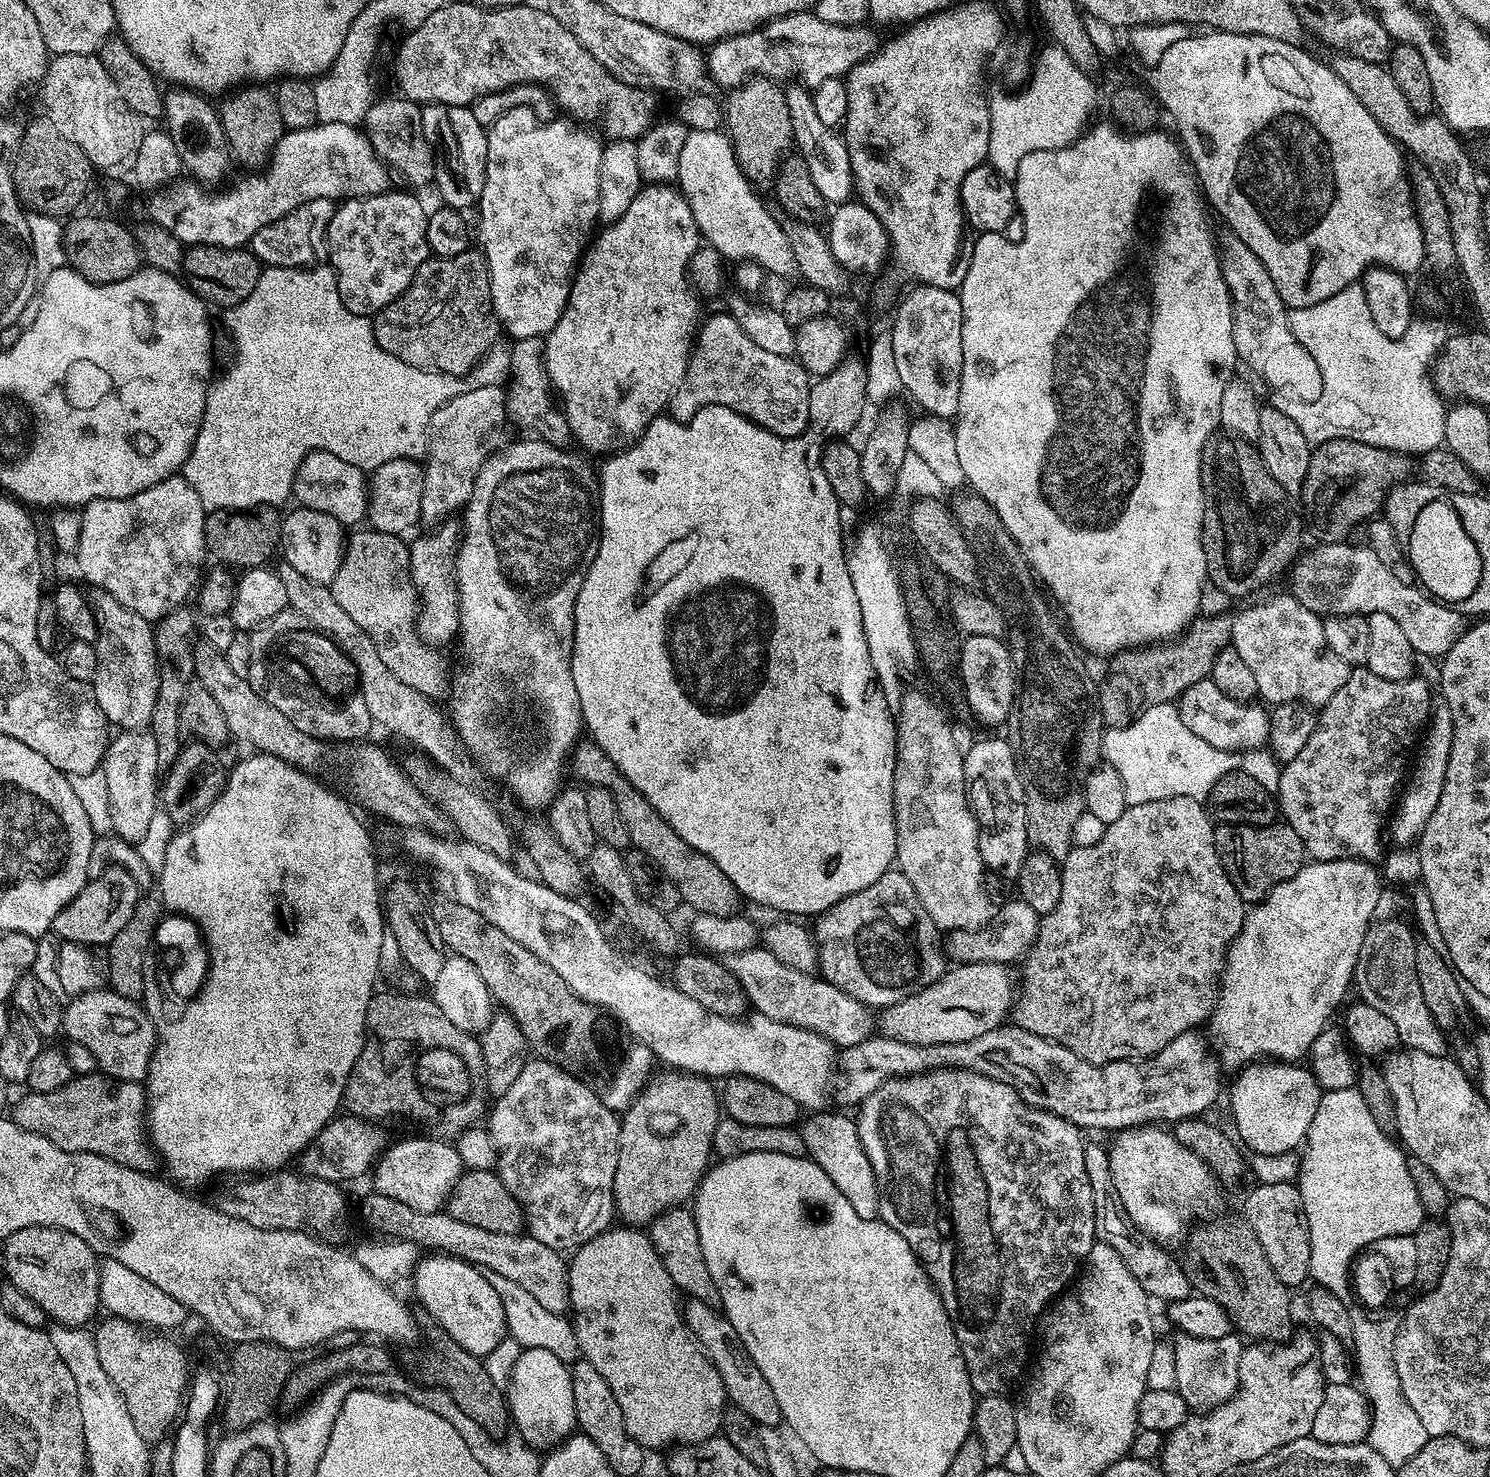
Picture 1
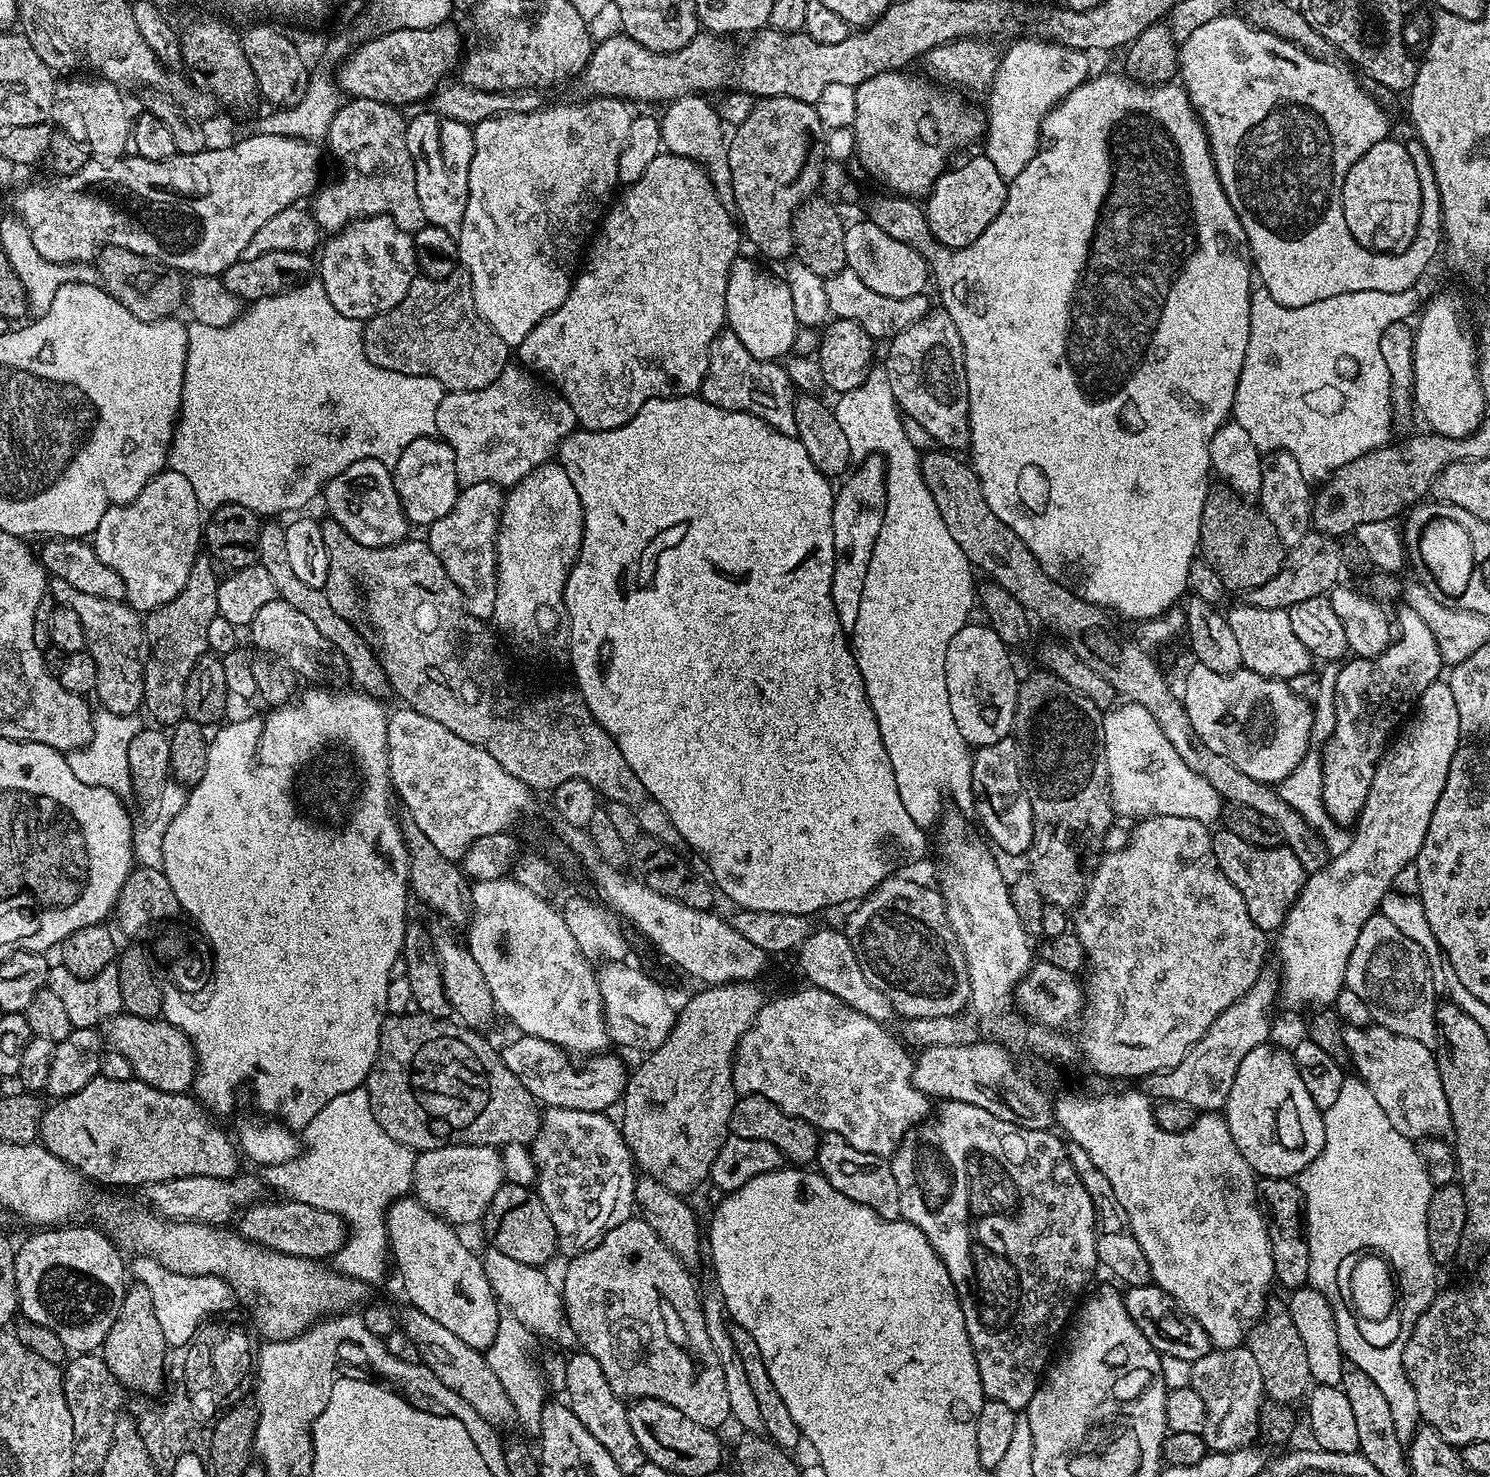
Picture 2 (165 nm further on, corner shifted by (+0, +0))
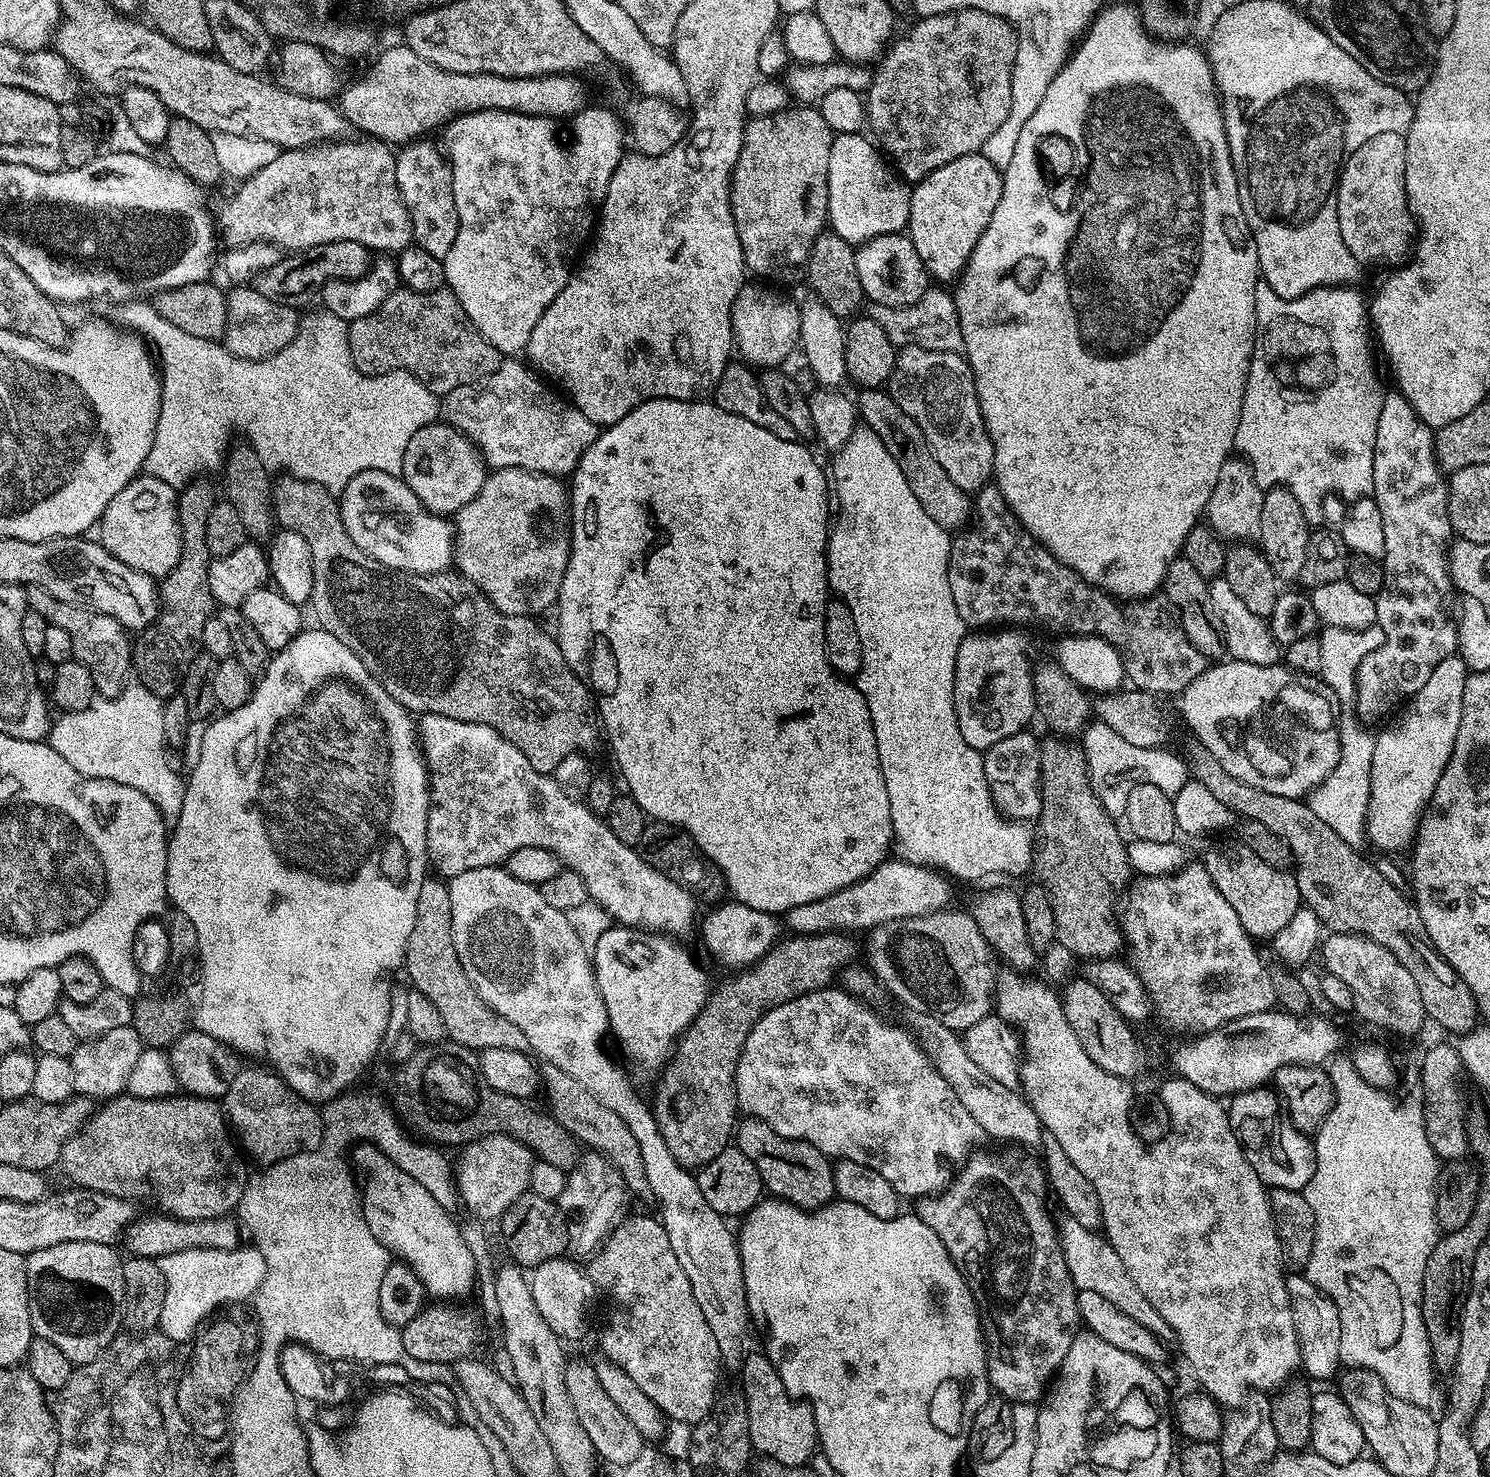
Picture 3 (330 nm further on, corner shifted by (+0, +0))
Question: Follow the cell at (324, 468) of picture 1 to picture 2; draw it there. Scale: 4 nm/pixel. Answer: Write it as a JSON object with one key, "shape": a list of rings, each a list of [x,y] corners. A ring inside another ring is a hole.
{"shape":[[[359,460],[342,474],[333,478],[322,493],[322,501],[328,507],[327,515],[346,530],[354,542],[362,542],[362,546],[385,548],[391,544],[399,544],[409,535],[410,525],[404,511],[402,502],[398,498],[398,490],[392,481],[392,468],[377,460]]]}

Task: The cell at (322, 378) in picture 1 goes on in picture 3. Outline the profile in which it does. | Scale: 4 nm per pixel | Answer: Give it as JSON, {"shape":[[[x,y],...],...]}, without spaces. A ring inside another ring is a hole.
{"shape":[[[133,302],[123,309],[124,316],[128,319],[128,324],[136,332],[141,332],[150,343],[156,347],[156,352],[160,355],[160,364],[158,362],[158,375],[160,378],[160,413],[158,422],[154,430],[154,442],[150,446],[150,454],[146,458],[144,468],[147,475],[158,478],[166,482],[171,488],[181,489],[189,480],[193,479],[202,468],[212,468],[221,463],[226,449],[229,447],[228,427],[231,424],[237,424],[247,434],[247,439],[256,453],[262,458],[262,462],[270,470],[276,470],[279,464],[282,464],[291,475],[298,476],[303,480],[318,482],[325,490],[333,494],[339,494],[344,491],[344,487],[362,470],[382,470],[391,476],[403,477],[404,459],[406,458],[406,445],[410,438],[422,430],[422,426],[437,423],[438,417],[442,412],[441,397],[434,393],[422,381],[409,372],[394,370],[381,376],[363,376],[354,366],[350,358],[350,342],[348,341],[349,321],[338,318],[334,314],[323,310],[317,310],[313,316],[305,315],[300,325],[299,334],[297,334],[290,346],[286,346],[278,354],[266,358],[265,360],[243,360],[237,356],[231,356],[223,343],[207,340],[206,338],[194,338],[194,334],[186,334],[186,330],[178,330],[174,322],[168,322],[158,310],[148,302]]]}

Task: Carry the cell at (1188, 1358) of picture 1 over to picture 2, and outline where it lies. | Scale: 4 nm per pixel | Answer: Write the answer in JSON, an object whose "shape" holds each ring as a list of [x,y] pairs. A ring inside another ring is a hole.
{"shape":[[[1246,1346],[1211,1350],[1205,1357],[1198,1358],[1197,1361],[1192,1362],[1190,1370],[1192,1370],[1190,1386],[1202,1397],[1202,1402],[1206,1406],[1206,1414],[1208,1415],[1206,1426],[1202,1433],[1208,1451],[1237,1452],[1240,1448],[1249,1447],[1255,1441],[1252,1439],[1259,1432],[1261,1435],[1262,1409],[1266,1404],[1262,1370],[1258,1370],[1258,1362],[1254,1362],[1254,1354],[1250,1354],[1250,1350]]]}

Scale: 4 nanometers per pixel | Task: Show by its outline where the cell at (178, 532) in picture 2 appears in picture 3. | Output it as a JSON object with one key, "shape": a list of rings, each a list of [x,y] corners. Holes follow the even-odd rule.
{"shape":[[[141,474],[118,490],[106,506],[98,525],[99,543],[103,544],[118,562],[126,562],[135,572],[153,578],[163,578],[174,570],[180,557],[180,523],[176,509],[177,489],[158,478]]]}

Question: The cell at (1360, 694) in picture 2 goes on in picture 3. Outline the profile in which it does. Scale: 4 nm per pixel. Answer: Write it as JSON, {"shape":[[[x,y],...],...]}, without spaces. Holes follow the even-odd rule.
{"shape":[[[1392,390],[1392,393],[1387,393],[1384,396],[1382,410],[1378,414],[1378,430],[1374,438],[1374,490],[1371,497],[1376,501],[1378,510],[1382,510],[1382,530],[1386,533],[1386,550],[1382,561],[1384,566],[1384,585],[1380,593],[1375,597],[1376,624],[1384,635],[1384,645],[1378,650],[1366,654],[1366,658],[1362,660],[1356,671],[1357,711],[1366,718],[1368,716],[1384,716],[1391,708],[1393,710],[1399,709],[1401,705],[1411,700],[1414,694],[1418,694],[1418,690],[1422,690],[1422,686],[1426,686],[1430,673],[1436,669],[1438,662],[1442,662],[1447,656],[1453,655],[1458,648],[1458,624],[1454,619],[1453,613],[1452,616],[1448,613],[1448,595],[1453,595],[1454,592],[1452,575],[1448,572],[1448,553],[1454,540],[1452,523],[1448,513],[1448,481],[1440,466],[1438,444],[1434,439],[1433,429],[1421,423],[1414,408],[1410,406],[1408,400],[1398,390]]]}

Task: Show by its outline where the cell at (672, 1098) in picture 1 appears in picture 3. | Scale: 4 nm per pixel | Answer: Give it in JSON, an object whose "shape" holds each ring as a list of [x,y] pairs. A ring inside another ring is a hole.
{"shape":[[[819,932],[809,936],[792,934],[789,937],[789,940],[781,939],[759,963],[746,968],[738,980],[732,981],[709,997],[698,1018],[680,1037],[674,1059],[663,1073],[665,1076],[656,1090],[656,1104],[654,1103],[656,1121],[662,1138],[666,1138],[670,1154],[684,1168],[699,1170],[714,1158],[718,1158],[724,1148],[729,1147],[738,1124],[736,1067],[742,1063],[746,1038],[759,1020],[770,1010],[794,998],[802,998],[811,992],[821,992],[835,981],[832,979],[836,975],[837,979],[841,973],[853,967],[856,944],[852,941],[855,939],[847,932]]]}

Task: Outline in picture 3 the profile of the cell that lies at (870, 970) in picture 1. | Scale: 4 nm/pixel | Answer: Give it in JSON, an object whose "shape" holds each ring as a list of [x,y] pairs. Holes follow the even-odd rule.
{"shape":[[[945,910],[926,914],[918,918],[895,920],[893,924],[883,924],[880,928],[871,929],[868,940],[868,960],[877,981],[884,984],[905,1004],[916,1012],[924,1012],[925,1017],[935,1018],[942,1026],[963,1030],[982,1022],[982,1018],[993,1015],[994,1001],[998,995],[996,984],[997,957],[991,946],[982,936],[982,930],[967,912]]]}

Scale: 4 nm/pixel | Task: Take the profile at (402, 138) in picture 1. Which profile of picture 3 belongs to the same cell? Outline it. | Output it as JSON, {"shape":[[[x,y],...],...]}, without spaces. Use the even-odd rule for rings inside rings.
{"shape":[[[334,142],[323,150],[284,150],[281,151],[274,162],[266,162],[257,172],[252,173],[243,181],[244,184],[224,205],[220,208],[220,224],[218,232],[224,235],[224,240],[228,246],[241,246],[246,244],[268,244],[277,250],[283,250],[288,254],[305,252],[307,248],[322,246],[330,242],[362,242],[369,250],[376,248],[380,252],[392,252],[399,254],[402,249],[409,247],[413,243],[412,239],[412,219],[404,205],[402,194],[398,190],[398,178],[396,177],[396,152],[389,145],[383,142],[364,142],[368,144],[340,144],[344,142]]]}

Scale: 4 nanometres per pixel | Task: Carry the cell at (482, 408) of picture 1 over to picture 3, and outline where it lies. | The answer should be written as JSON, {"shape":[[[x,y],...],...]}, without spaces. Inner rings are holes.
{"shape":[[[501,359],[494,374],[466,386],[458,386],[458,390],[450,390],[442,400],[443,419],[470,437],[493,469],[525,468],[531,472],[544,472],[548,476],[567,477],[576,471],[582,454],[596,440],[598,426],[559,391],[551,392],[547,388],[549,385],[527,363],[519,364],[516,360],[519,359]]]}

